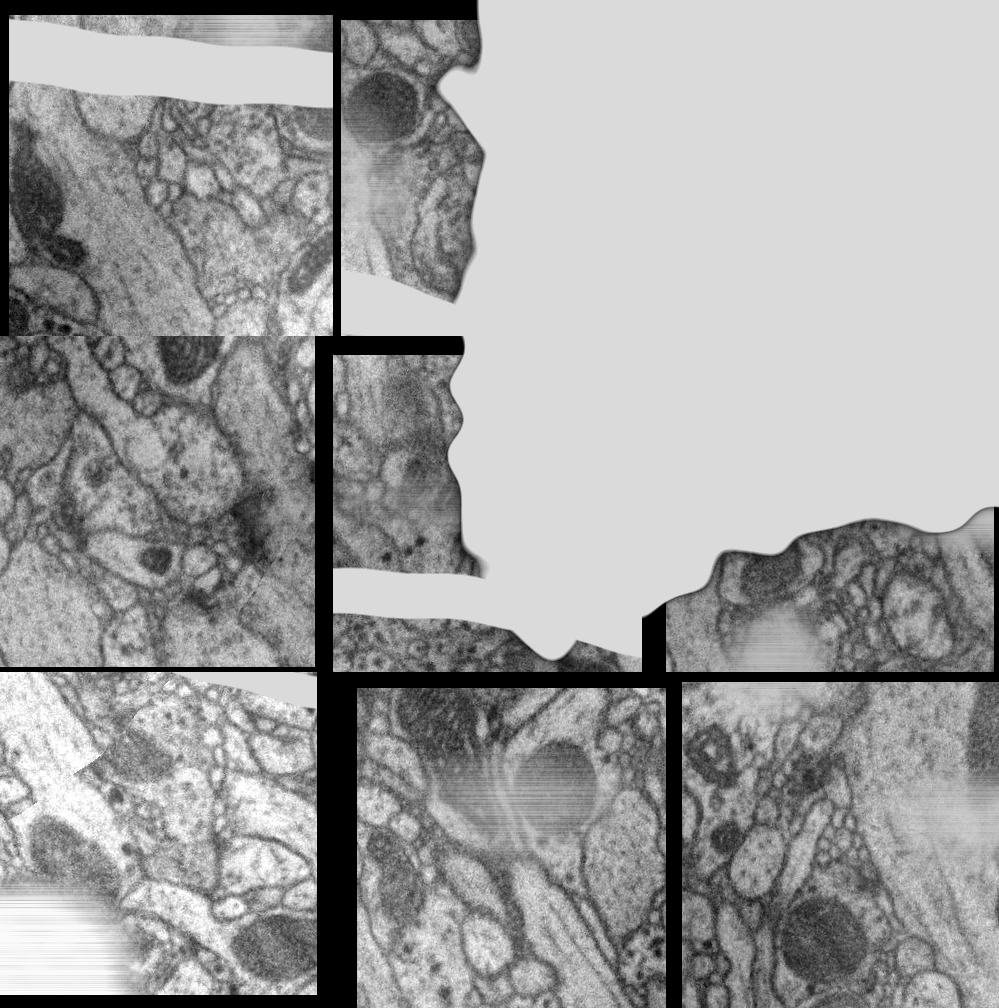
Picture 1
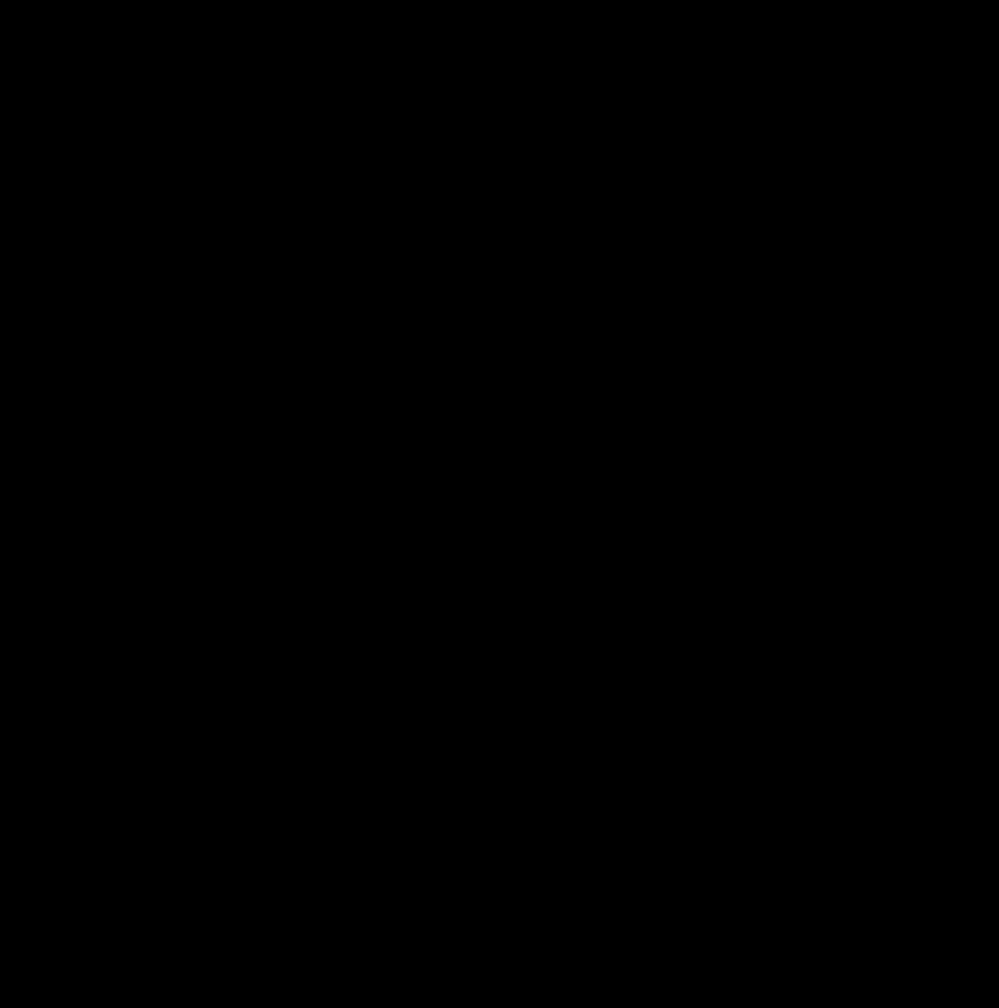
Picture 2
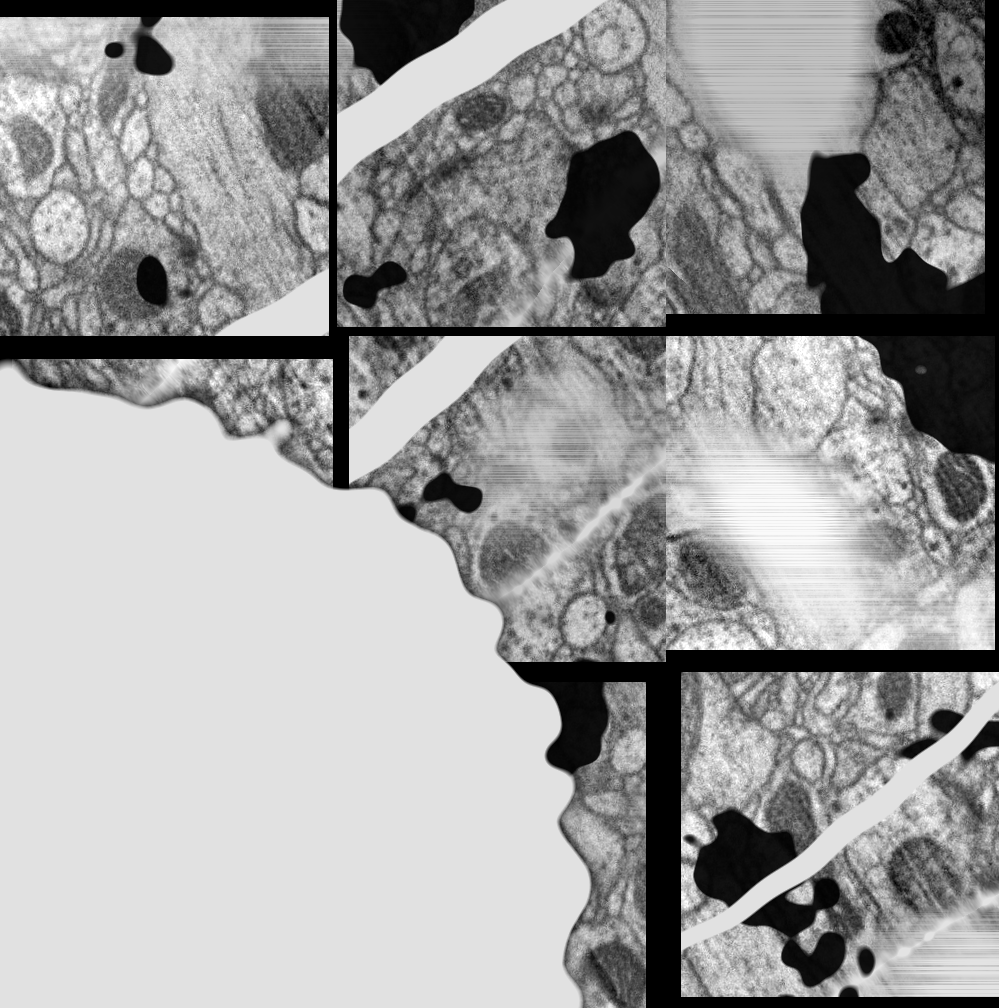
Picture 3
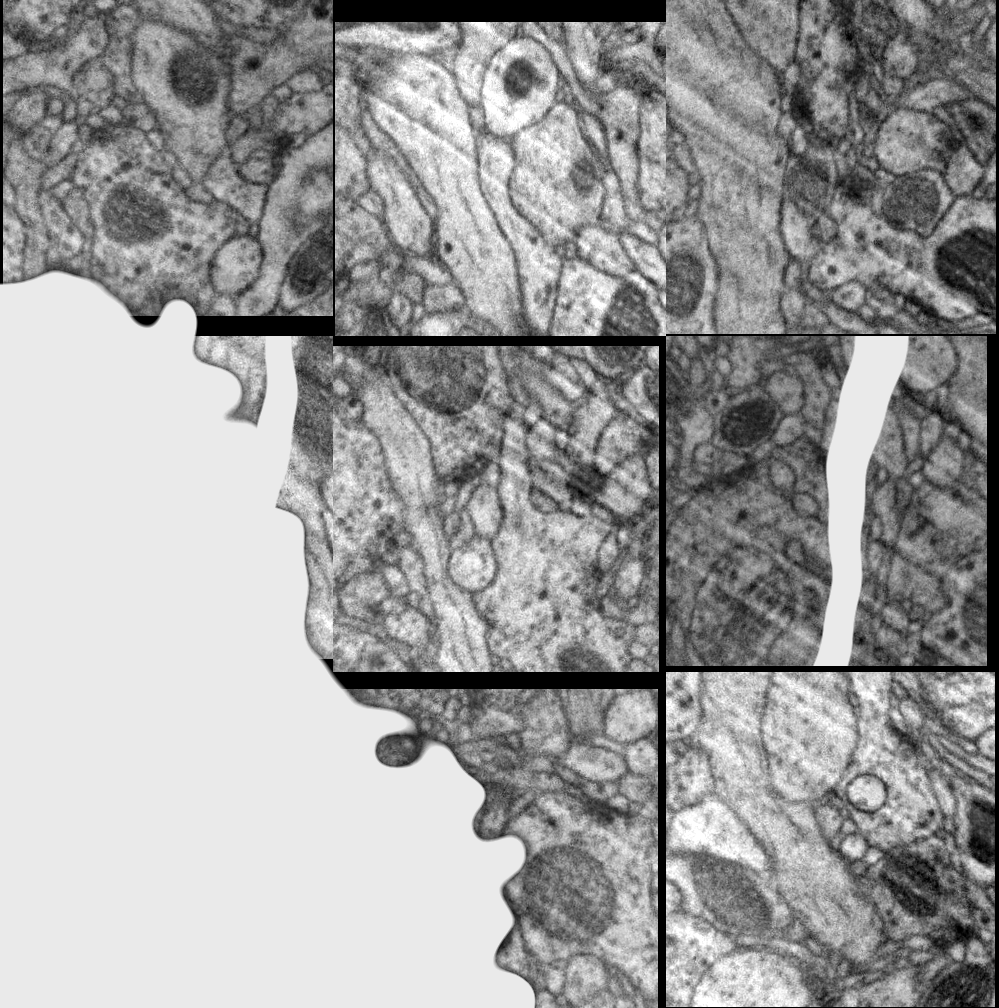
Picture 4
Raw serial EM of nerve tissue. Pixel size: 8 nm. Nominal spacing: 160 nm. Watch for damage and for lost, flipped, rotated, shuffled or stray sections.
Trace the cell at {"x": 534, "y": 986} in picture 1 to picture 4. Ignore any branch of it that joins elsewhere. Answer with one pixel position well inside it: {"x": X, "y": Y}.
{"x": 441, "y": 299}

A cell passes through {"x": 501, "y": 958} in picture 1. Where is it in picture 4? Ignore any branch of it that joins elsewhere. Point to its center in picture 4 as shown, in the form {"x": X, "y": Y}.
{"x": 408, "y": 226}

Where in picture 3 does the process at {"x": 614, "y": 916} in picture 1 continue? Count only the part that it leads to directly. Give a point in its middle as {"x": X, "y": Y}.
{"x": 912, "y": 145}

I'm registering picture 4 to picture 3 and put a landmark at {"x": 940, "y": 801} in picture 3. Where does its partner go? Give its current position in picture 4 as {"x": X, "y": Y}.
{"x": 581, "y": 818}

